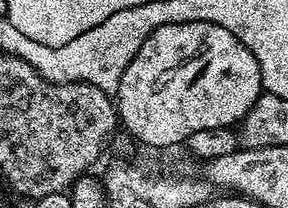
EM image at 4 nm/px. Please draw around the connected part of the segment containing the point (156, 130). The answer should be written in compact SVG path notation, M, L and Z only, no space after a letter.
M172 22L166 26L160 26L150 32L143 40L139 52L135 52L135 60L127 64L127 72L119 80L119 88L115 92L115 105L119 115L119 122L122 127L129 129L129 134L133 138L138 138L145 146L177 146L188 143L189 137L195 132L203 132L203 128L223 128L224 126L233 128L240 123L255 104L255 100L263 92L261 84L261 73L259 64L255 56L237 39L227 28L219 28L219 24L210 22Z

